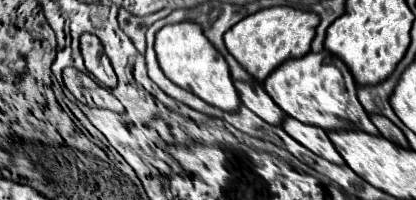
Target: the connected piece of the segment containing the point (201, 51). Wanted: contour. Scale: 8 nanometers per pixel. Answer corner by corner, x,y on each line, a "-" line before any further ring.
178,22
164,26
156,34
156,56
160,62
162,72
180,88
188,88
192,94
202,98
204,102
226,110
236,112
240,108
240,98
234,88
234,82
230,78
228,64
224,56
214,48
214,44
204,36
202,28
194,22

